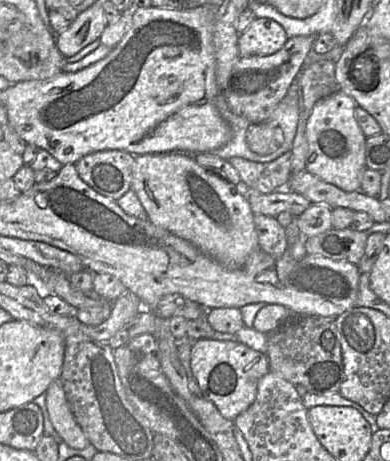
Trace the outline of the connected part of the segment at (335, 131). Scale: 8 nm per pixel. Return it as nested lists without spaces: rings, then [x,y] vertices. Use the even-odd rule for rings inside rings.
[[[337,90],[316,103],[306,124],[306,170],[345,192],[360,191],[362,173],[366,169],[366,137],[356,120],[356,107],[352,97]]]

